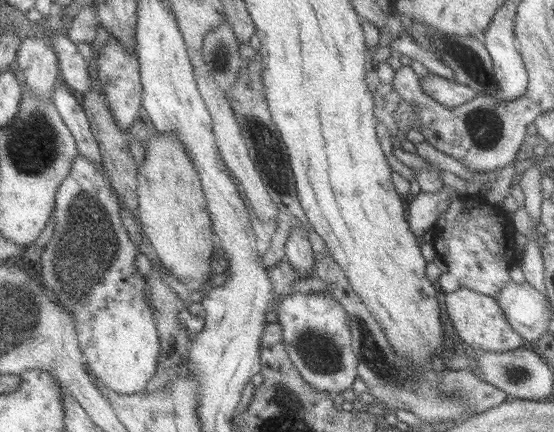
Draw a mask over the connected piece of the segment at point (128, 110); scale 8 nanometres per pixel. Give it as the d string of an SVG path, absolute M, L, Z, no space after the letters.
M109 35L109 40L105 40L99 48L95 71L97 71L101 91L103 91L103 101L107 103L107 111L111 111L111 119L115 119L115 125L123 133L126 133L140 108L142 89L138 76L136 54L127 50L123 44L119 44L119 40L115 40L113 36Z

